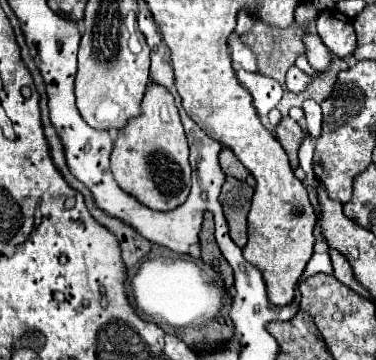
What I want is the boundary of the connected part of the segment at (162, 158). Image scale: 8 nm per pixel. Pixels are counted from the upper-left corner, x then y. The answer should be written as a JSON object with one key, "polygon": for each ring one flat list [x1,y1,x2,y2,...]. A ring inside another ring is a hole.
{"polygon":[[151,85,145,93,141,109,143,113,137,119,131,119,115,139,111,153,111,171,117,185,135,197,141,205,151,207,153,211,171,211,185,203,191,189,191,165,185,131,179,121,173,95,165,91,165,87],[161,105,169,105,169,123,163,123,159,117]]}

